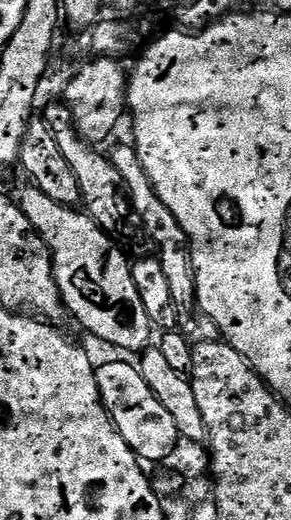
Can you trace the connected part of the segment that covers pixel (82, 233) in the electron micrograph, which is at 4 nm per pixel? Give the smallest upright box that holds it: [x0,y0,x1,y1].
[19,184,151,352]

